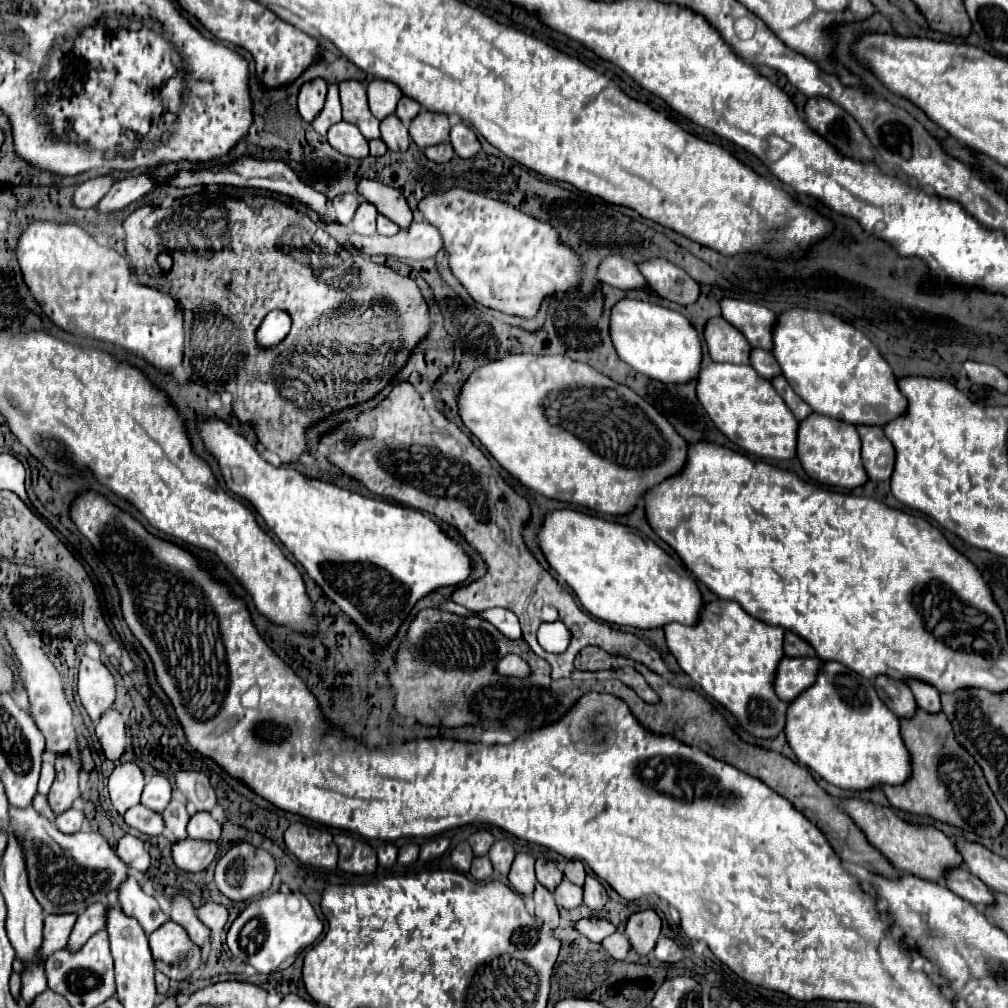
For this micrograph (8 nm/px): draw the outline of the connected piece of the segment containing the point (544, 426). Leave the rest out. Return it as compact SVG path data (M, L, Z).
M508 355L476 369L464 383L460 417L492 457L528 489L562 503L574 503L606 515L626 515L646 491L678 475L688 459L688 441L644 397L604 373L562 355Z

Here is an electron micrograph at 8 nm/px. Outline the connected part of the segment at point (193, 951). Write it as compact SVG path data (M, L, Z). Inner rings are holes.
M172 921L164 923L160 929L156 929L150 935L150 949L152 949L152 957L154 957L156 969L162 971L172 981L184 981L184 979L188 979L188 975L194 973L202 965L202 951L200 951L200 947L190 941L190 937L188 937L188 933L186 933L184 927L176 925Z

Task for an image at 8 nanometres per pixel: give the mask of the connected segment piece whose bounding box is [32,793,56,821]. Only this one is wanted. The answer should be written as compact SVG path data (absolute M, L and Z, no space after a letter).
M38 793L38 795L32 799L32 807L34 807L40 815L48 817L50 821L54 821L54 819L56 819L56 815L52 813L52 809L50 809L50 805L48 805L48 801L46 801L46 797L44 797L42 793Z

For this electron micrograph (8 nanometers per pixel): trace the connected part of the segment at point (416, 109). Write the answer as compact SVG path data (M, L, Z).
M402 97L400 101L398 101L398 107L396 107L396 117L408 127L410 125L410 121L420 113L420 103L416 103L416 101L412 101L410 97Z

